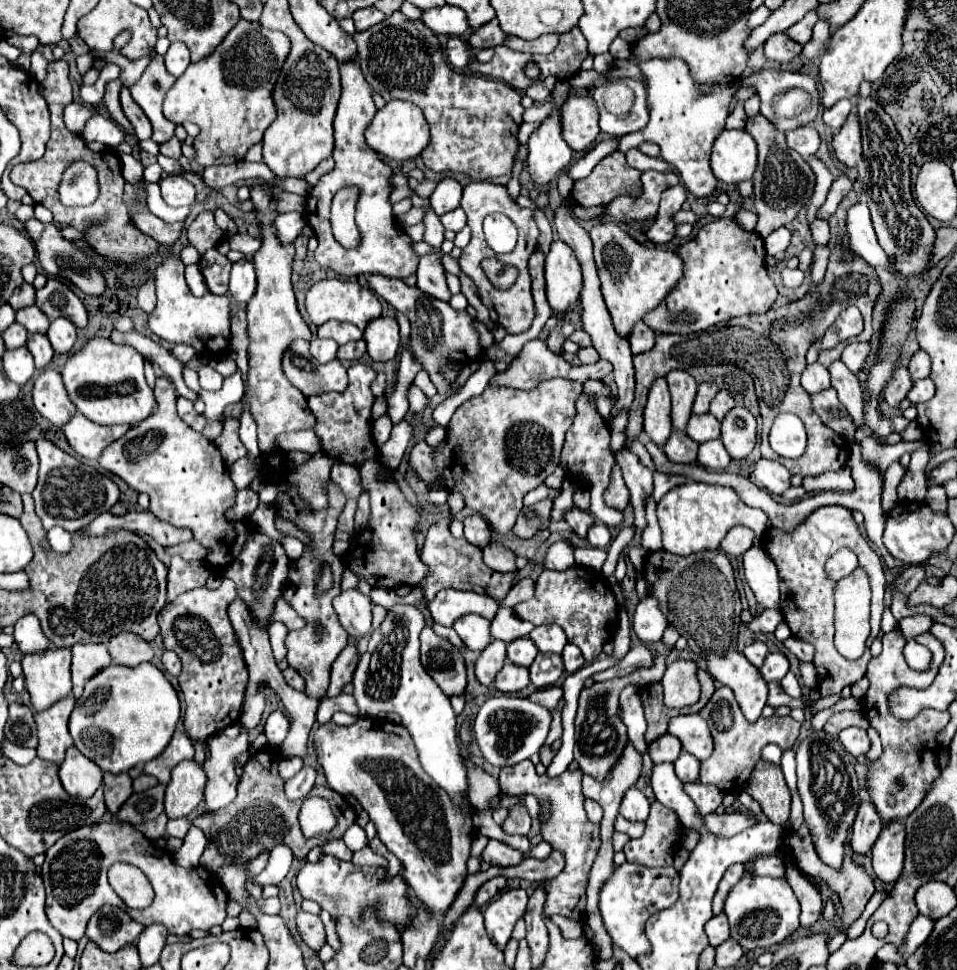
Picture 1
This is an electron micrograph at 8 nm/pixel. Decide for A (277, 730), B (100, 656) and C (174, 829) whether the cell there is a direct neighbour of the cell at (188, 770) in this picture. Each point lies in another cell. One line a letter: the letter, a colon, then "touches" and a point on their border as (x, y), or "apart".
A: apart
B: apart
C: touches (177, 818)

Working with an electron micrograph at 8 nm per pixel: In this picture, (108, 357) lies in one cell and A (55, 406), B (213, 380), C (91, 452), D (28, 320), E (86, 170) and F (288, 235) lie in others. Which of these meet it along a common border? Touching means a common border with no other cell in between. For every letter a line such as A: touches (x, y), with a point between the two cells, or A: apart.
A: touches (66, 391)
B: apart
C: touches (101, 424)
D: apart
E: apart
F: apart

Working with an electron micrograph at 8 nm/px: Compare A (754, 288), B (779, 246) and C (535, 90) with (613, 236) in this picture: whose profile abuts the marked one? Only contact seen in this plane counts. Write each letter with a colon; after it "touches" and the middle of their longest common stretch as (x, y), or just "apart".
A: touches (676, 285)
B: apart
C: apart

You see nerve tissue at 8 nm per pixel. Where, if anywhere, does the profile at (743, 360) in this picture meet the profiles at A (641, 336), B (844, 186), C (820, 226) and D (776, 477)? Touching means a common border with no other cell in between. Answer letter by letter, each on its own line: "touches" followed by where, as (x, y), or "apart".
A: touches (650, 349)
B: touches (837, 206)
C: touches (830, 233)
D: touches (786, 468)

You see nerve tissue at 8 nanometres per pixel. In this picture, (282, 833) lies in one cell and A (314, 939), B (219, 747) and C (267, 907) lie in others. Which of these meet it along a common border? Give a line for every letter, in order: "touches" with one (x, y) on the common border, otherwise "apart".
A: apart
B: touches (229, 802)
C: apart

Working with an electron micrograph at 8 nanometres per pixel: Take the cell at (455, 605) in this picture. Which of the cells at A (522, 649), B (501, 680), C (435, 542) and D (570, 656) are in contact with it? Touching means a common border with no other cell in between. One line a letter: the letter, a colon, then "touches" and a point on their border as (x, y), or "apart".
A: apart
B: apart
C: touches (462, 590)
D: apart

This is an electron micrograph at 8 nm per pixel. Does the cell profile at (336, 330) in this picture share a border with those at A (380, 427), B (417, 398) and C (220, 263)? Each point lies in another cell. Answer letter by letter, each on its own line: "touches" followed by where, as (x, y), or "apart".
A: apart
B: apart
C: apart

